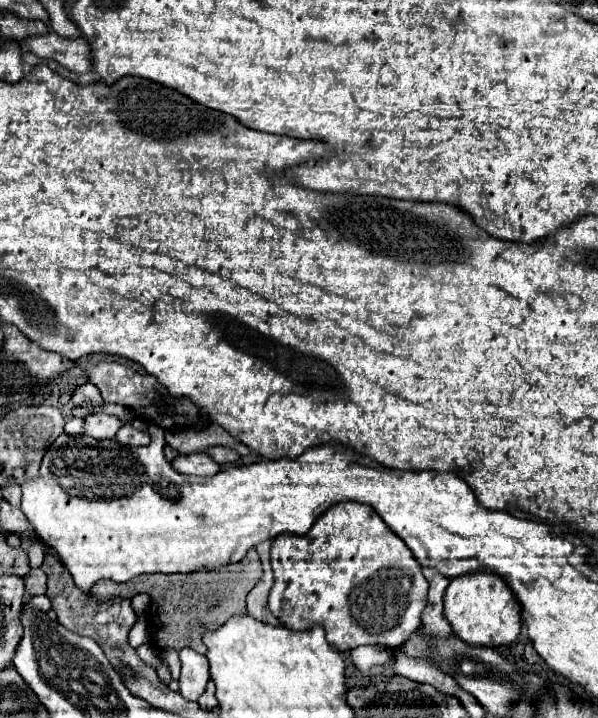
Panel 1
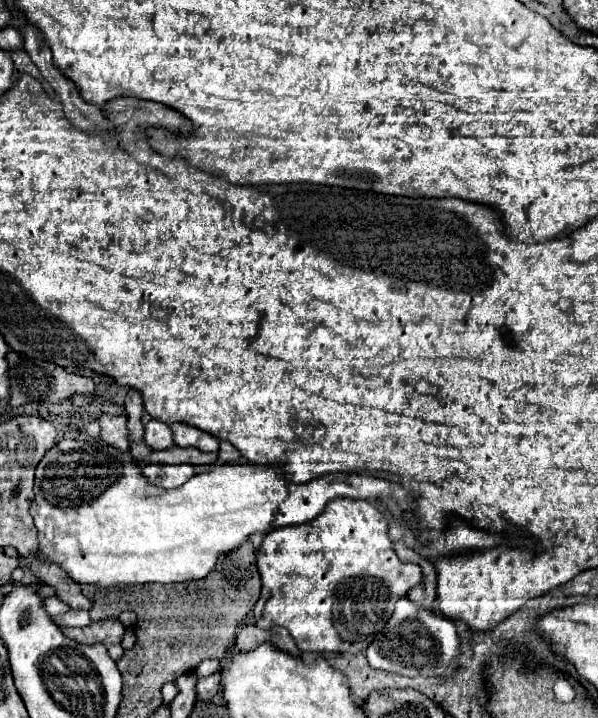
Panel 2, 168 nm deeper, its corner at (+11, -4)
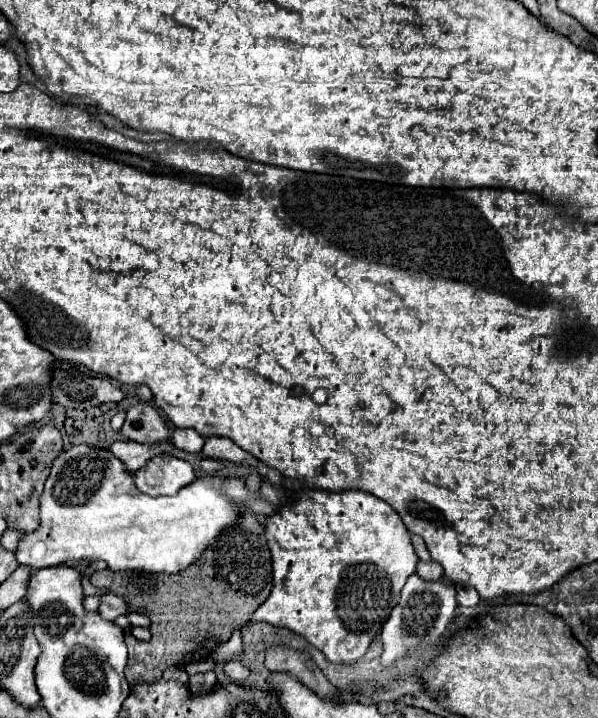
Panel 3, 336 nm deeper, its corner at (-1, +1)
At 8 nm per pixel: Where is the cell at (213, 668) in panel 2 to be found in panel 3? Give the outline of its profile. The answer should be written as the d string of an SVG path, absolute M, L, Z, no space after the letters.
M310 489L298 493L296 511L288 511L288 507L284 507L268 517L266 541L272 553L273 587L270 599L262 603L242 627L236 627L226 643L216 647L212 655L216 665L228 663L244 651L242 629L252 623L270 623L274 627L292 629L310 645L320 649L332 663L354 663L366 653L374 637L380 633L400 599L406 579L416 573L418 565L416 551L410 543L410 531L402 523L400 515L388 503L364 491L332 493Z

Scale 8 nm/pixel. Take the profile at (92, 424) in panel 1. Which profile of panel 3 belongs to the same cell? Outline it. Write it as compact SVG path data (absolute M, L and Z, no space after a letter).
M136 403L126 411L126 421L120 429L122 437L136 443L160 443L170 439L170 431L160 413L148 403Z

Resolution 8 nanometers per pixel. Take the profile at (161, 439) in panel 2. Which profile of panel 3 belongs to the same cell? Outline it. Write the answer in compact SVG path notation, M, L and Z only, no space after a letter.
M174 429L172 433L172 443L178 447L178 449L184 449L184 451L192 451L192 453L200 453L202 445L204 445L204 439L198 431L194 429Z

